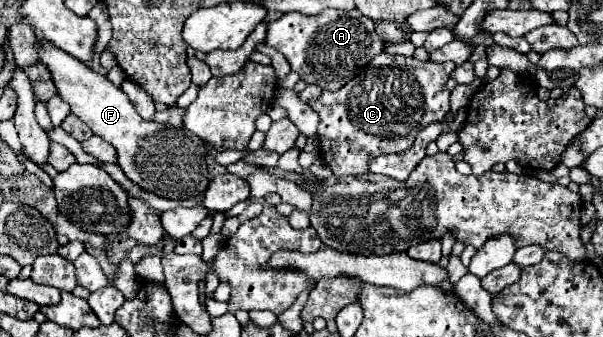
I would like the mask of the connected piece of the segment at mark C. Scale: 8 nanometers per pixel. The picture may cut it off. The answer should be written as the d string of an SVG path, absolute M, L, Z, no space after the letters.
M379 53L359 75L359 83L349 81L339 91L323 91L319 99L309 101L311 109L321 117L317 129L321 157L333 175L363 175L369 171L369 159L407 151L421 129L441 121L451 111L445 83L453 69L453 62L417 61L413 57Z

